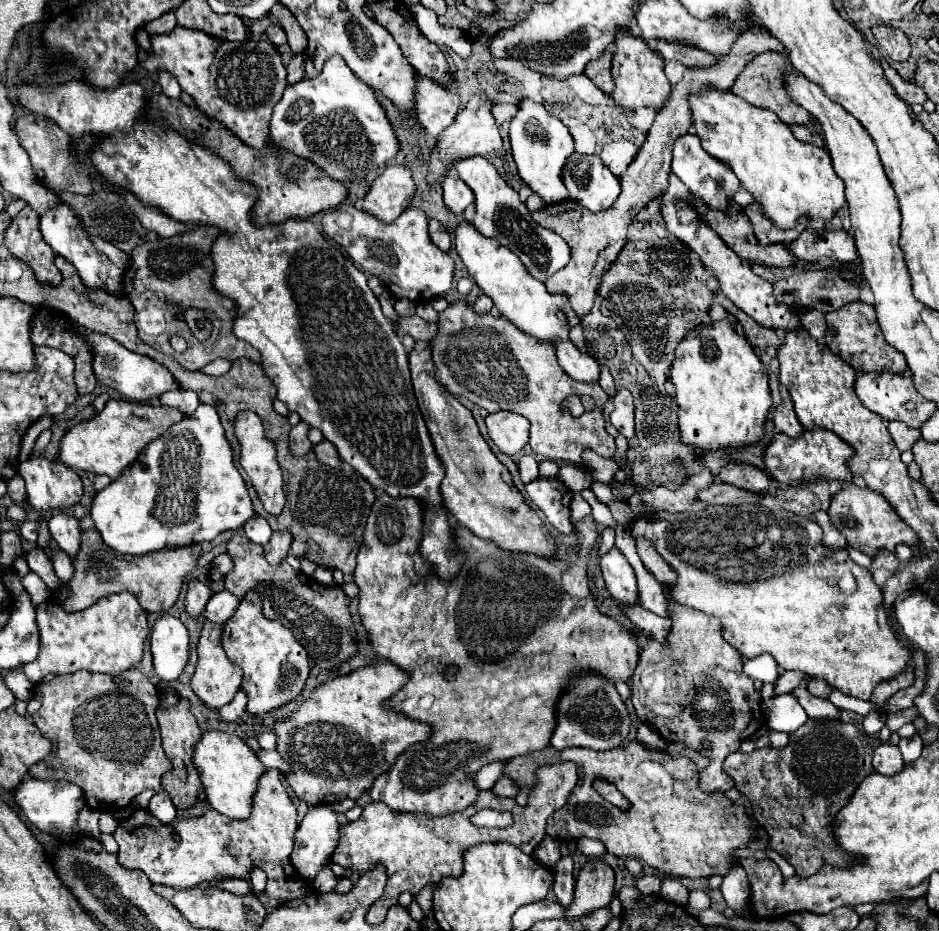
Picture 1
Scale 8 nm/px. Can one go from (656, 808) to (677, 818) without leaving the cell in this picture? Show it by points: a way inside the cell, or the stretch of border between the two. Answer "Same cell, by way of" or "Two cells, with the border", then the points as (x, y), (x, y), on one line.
Same cell, by way of (667, 812)

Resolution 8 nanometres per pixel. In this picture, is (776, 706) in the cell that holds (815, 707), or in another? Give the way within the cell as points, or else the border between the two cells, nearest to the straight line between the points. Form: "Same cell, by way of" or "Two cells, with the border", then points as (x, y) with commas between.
Two cells, with the border (793, 692), (797, 696), (798, 702), (800, 702), (800, 704), (805, 708), (806, 714), (808, 715), (809, 719)

